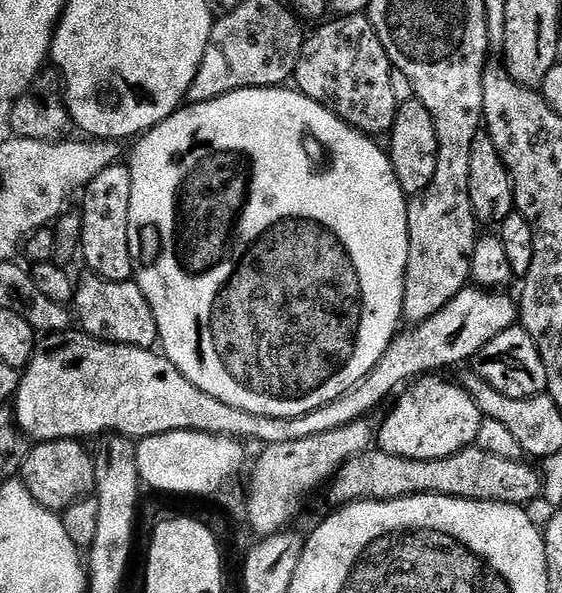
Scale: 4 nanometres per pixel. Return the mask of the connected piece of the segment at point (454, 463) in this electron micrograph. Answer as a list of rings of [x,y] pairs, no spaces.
[[[480,446],[464,448],[462,452],[454,452],[440,460],[414,460],[401,458],[382,450],[375,452],[360,451],[350,456],[331,476],[331,500],[335,506],[356,504],[358,500],[400,500],[406,496],[455,496],[458,500],[492,500],[502,504],[530,505],[530,500],[540,499],[541,476],[527,464],[518,464],[507,456],[498,456],[495,452],[486,452]]]

